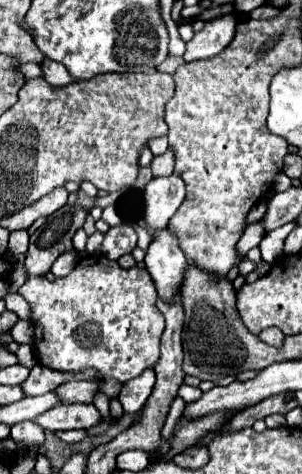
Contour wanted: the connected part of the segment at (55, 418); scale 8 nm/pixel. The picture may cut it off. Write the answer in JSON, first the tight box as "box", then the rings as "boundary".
{"box":[36,403,102,431],"boundary":[[[60,403],[52,411],[38,415],[36,423],[50,431],[68,431],[68,429],[90,429],[102,423],[100,411],[90,403]]]}

